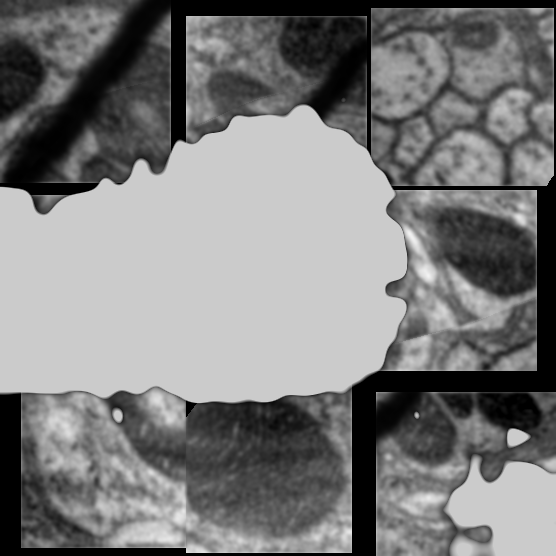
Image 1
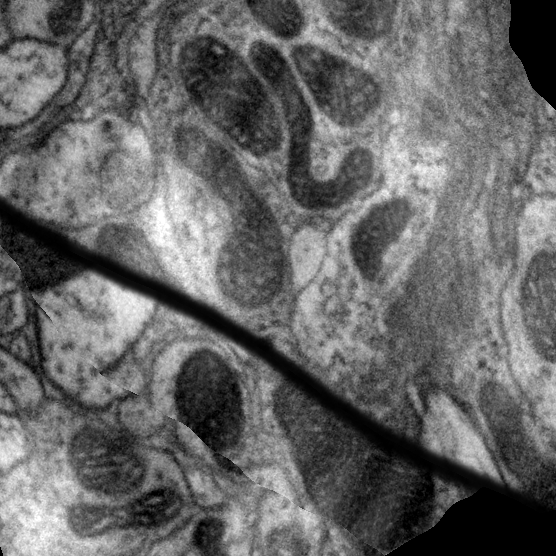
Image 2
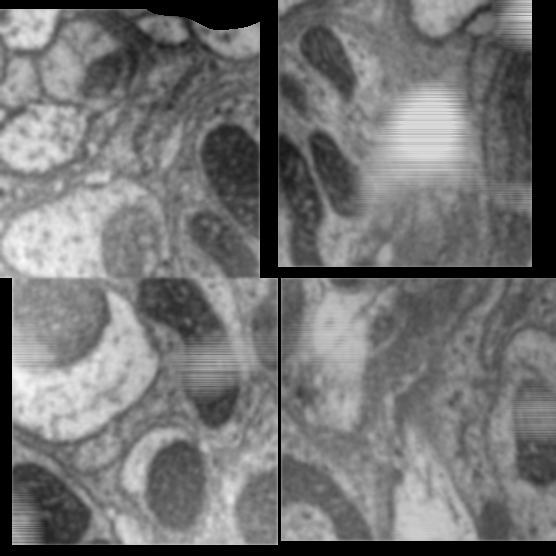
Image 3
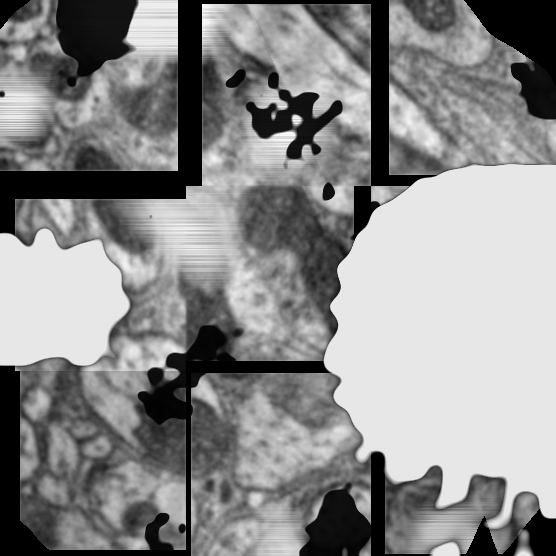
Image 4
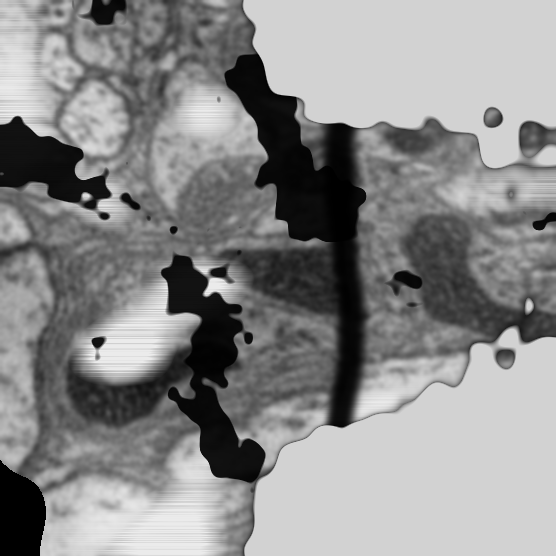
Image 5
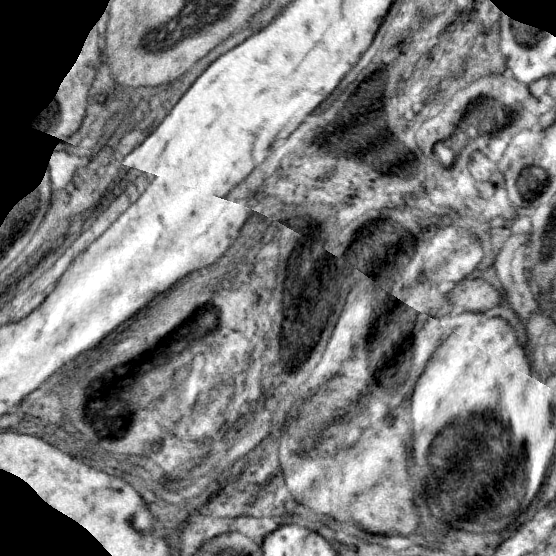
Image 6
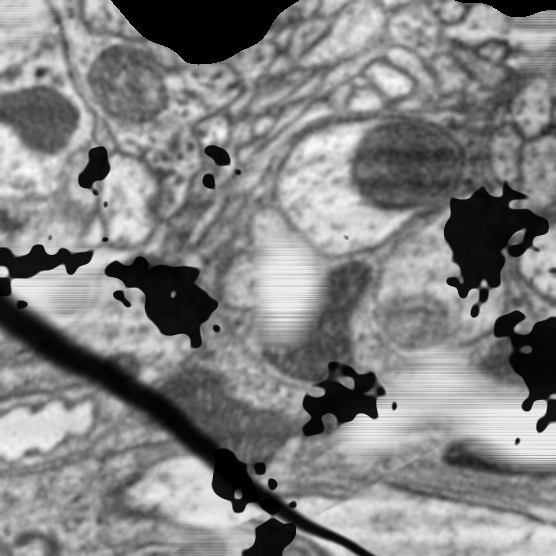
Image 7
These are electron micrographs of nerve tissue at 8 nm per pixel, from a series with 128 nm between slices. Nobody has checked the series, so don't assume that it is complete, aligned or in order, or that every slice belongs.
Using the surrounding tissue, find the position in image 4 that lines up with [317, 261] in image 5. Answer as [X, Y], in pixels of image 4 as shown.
[299, 245]

